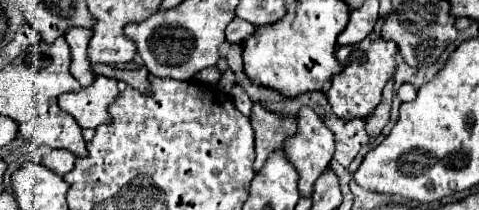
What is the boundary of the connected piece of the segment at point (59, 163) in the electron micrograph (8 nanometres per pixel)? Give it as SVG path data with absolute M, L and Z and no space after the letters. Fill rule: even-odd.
M50 149L44 157L42 157L42 163L50 169L50 171L54 171L54 173L58 173L58 175L64 175L64 173L68 173L72 167L74 167L74 153L68 153L68 151L64 151L64 149Z

